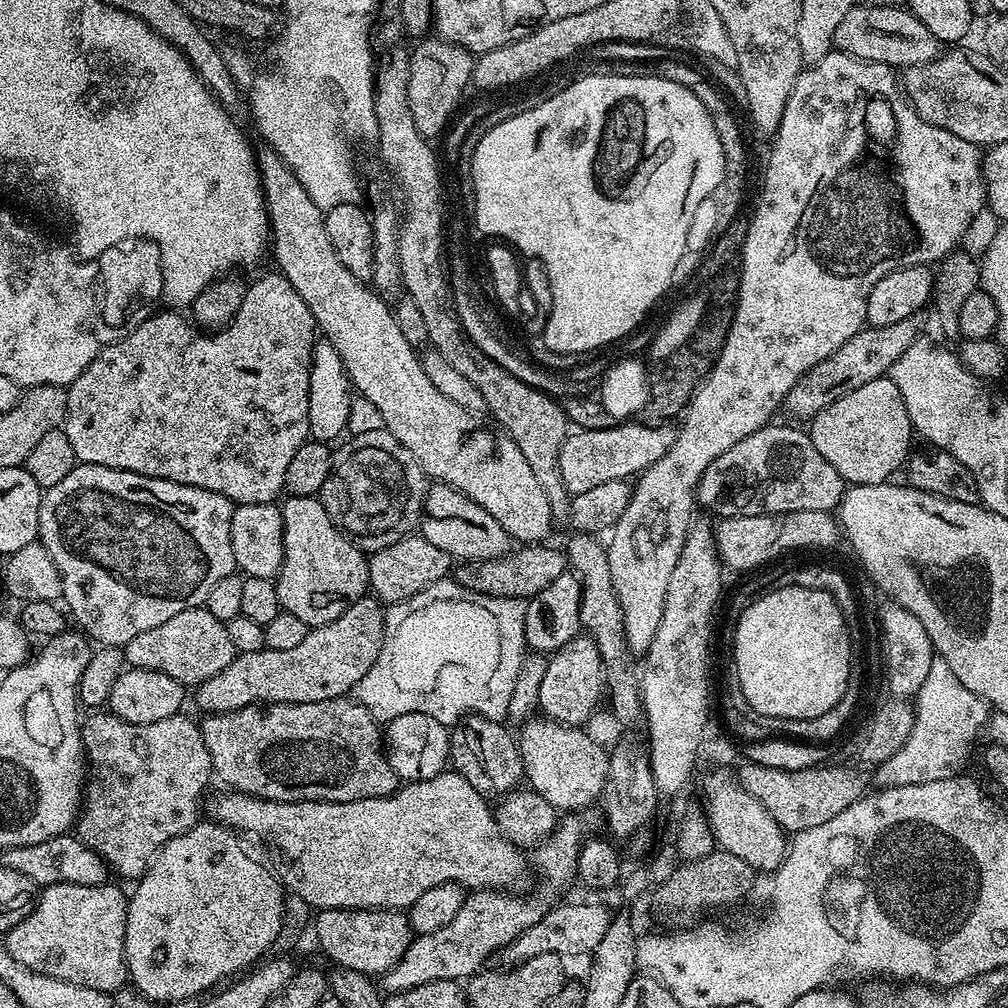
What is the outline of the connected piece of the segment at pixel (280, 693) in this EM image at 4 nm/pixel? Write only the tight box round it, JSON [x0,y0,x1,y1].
[195,594,385,713]

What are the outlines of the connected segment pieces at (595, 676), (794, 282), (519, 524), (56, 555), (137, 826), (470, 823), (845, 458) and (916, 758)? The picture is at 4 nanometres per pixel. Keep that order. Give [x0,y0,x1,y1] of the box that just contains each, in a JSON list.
[[538,634,606,725],[606,51,986,654],[258,146,554,546],[38,463,237,648],[74,710,213,878],[211,770,530,910],[810,378,914,485],[875,655,990,788]]

